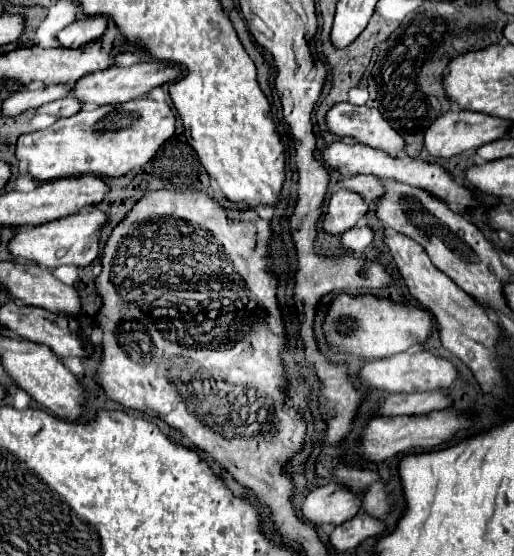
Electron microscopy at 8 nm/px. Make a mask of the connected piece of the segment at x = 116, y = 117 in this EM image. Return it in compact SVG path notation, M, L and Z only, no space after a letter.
M134 99L124 105L100 105L100 107L90 107L82 109L80 113L58 119L52 127L34 131L28 135L22 135L16 145L16 157L18 161L28 163L28 173L38 179L38 181L52 181L60 177L78 177L78 175L100 175L100 177L120 177L132 171L134 167L146 165L156 151L166 143L176 131L176 117L174 111L170 109L168 103L158 103L152 99Z

